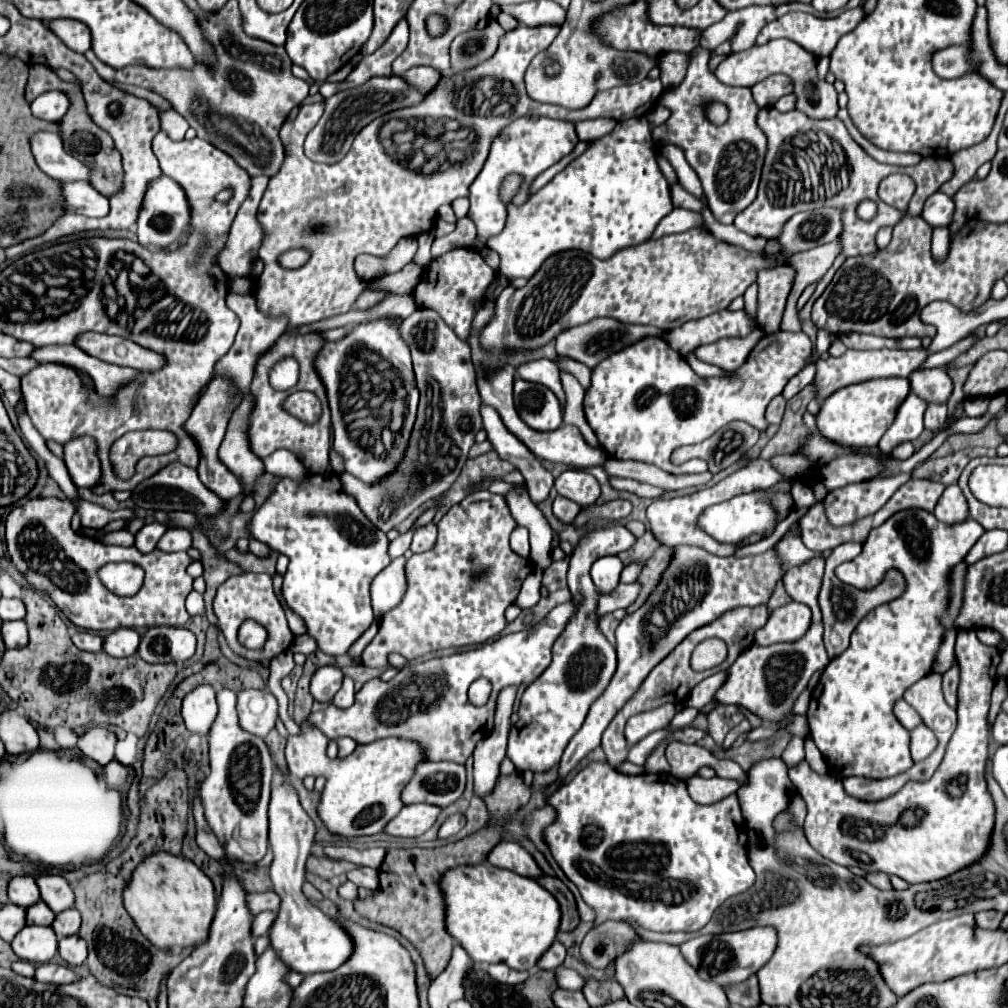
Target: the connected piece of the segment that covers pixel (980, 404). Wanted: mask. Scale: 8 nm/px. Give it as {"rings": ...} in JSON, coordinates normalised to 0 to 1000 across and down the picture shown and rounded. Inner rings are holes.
{"rings":[[[964,395],[956,399],[956,409],[960,413],[974,413],[982,401],[982,395]]]}

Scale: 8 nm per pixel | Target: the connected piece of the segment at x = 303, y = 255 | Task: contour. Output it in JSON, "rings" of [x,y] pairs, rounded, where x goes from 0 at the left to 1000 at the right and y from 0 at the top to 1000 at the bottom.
{"rings":[[[286,248],[284,252],[278,254],[278,264],[280,266],[298,266],[300,262],[304,262],[306,256],[308,256],[306,248]]]}

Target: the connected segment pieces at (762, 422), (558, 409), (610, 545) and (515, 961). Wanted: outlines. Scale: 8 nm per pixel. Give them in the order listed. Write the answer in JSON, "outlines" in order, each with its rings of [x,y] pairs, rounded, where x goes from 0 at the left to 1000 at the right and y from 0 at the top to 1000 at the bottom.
{"outlines":[[[[770,329],[758,333],[752,343],[744,349],[742,357],[728,367],[724,373],[716,375],[694,375],[681,359],[675,349],[669,349],[655,333],[637,335],[633,341],[619,345],[613,351],[605,351],[601,357],[587,365],[587,377],[579,391],[579,413],[593,433],[595,442],[605,454],[613,456],[631,456],[649,460],[663,470],[694,470],[700,468],[698,456],[685,456],[677,462],[665,458],[665,450],[681,440],[692,440],[704,435],[710,427],[724,421],[726,417],[738,417],[752,427],[760,427],[762,419],[758,407],[762,399],[776,391],[778,383],[786,373],[790,373],[806,353],[806,339],[798,329]]],[[[510,377],[510,401],[514,413],[530,427],[552,427],[558,421],[558,403],[540,381]]],[[[617,520],[597,522],[583,528],[569,542],[565,550],[563,563],[563,583],[567,587],[567,595],[573,597],[573,607],[562,619],[560,627],[552,635],[548,643],[548,659],[540,665],[538,671],[530,679],[526,679],[516,694],[516,714],[508,720],[504,732],[504,752],[510,756],[514,766],[538,766],[546,764],[565,736],[565,732],[577,720],[585,698],[601,685],[605,673],[611,665],[611,645],[593,625],[593,615],[589,613],[589,605],[593,599],[593,587],[585,573],[585,562],[589,556],[601,550],[615,550],[623,546],[631,538],[627,528],[621,528]]],[[[478,855],[442,863],[437,879],[442,891],[442,923],[474,956],[500,954],[510,962],[528,962],[554,927],[556,899],[530,871]]]]}

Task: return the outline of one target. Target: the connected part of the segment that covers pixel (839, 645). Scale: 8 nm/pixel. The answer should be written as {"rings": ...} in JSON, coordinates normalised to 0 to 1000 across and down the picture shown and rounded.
{"rings":[[[839,538],[839,540],[833,540],[825,552],[819,556],[819,565],[817,565],[817,573],[815,573],[815,583],[813,583],[813,589],[812,589],[812,599],[813,599],[813,605],[815,605],[815,611],[817,611],[817,639],[819,639],[819,647],[823,653],[829,653],[831,649],[835,649],[839,643],[841,643],[841,637],[843,637],[843,629],[845,625],[851,621],[851,617],[869,601],[873,599],[879,599],[879,575],[875,579],[871,579],[867,585],[863,587],[855,587],[855,585],[849,585],[847,581],[841,581],[837,577],[833,577],[827,569],[827,563],[835,558],[841,558],[845,554],[849,554],[855,547],[855,540],[849,538]]]}

